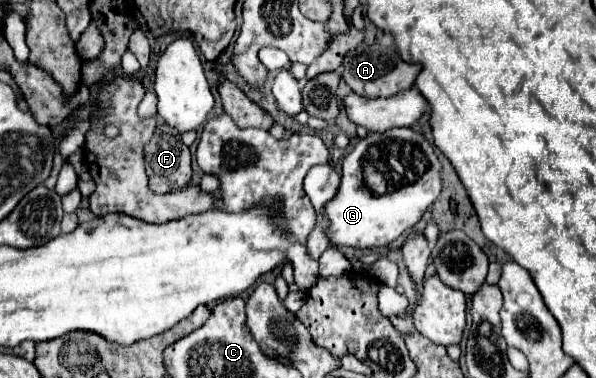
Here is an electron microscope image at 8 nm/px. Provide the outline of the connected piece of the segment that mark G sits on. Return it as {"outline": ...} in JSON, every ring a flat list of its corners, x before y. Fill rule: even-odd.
{"outline":[[390,129,386,133,370,133,360,139,356,147,344,157,342,163,342,185,336,197,324,207,326,217,330,219,328,235,334,245,372,249,386,247,394,239,398,239,406,229,414,227,422,213,440,197,442,191,442,163,438,159,436,147,414,129],[384,141,396,141,398,163,400,163,400,185,392,193,376,195,368,187,364,187,362,179,362,159,366,157,370,147,380,147]]}

